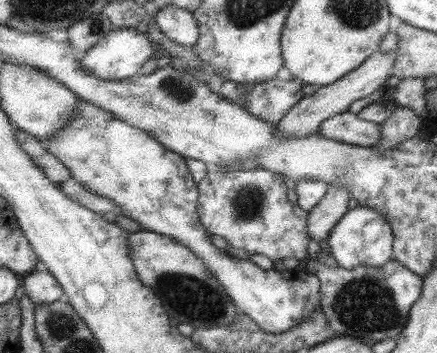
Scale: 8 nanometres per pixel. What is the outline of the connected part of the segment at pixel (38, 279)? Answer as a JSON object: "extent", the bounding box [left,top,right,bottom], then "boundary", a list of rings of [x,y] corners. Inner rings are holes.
{"extent":[22,267,64,305],"boundary":[[[42,267],[24,276],[22,281],[24,296],[29,296],[29,300],[36,305],[54,303],[64,296],[55,278]]]}

